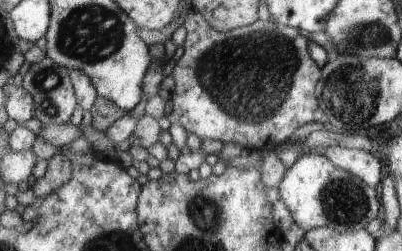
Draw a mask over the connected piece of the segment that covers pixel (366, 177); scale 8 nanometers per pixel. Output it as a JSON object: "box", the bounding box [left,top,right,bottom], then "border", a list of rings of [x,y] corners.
{"box":[320,146,381,188],"border":[[[327,146],[320,151],[335,167],[344,169],[367,185],[377,188],[381,181],[381,161],[370,151],[361,148]]]}

